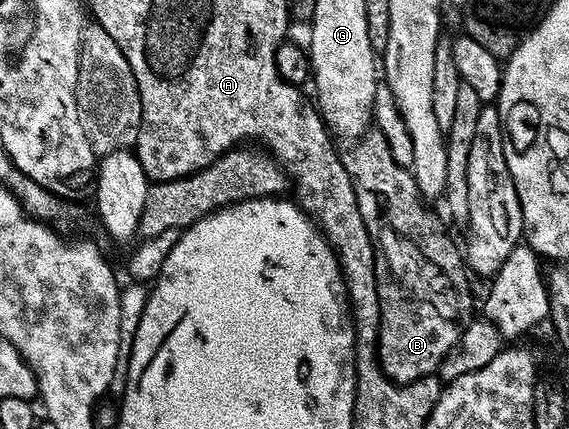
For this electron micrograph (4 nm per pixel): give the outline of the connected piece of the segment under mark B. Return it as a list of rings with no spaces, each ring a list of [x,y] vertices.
[[[387,321],[379,328],[377,360],[379,368],[397,385],[412,385],[415,381],[438,374],[445,358],[453,352],[461,340],[461,329],[447,321]]]

